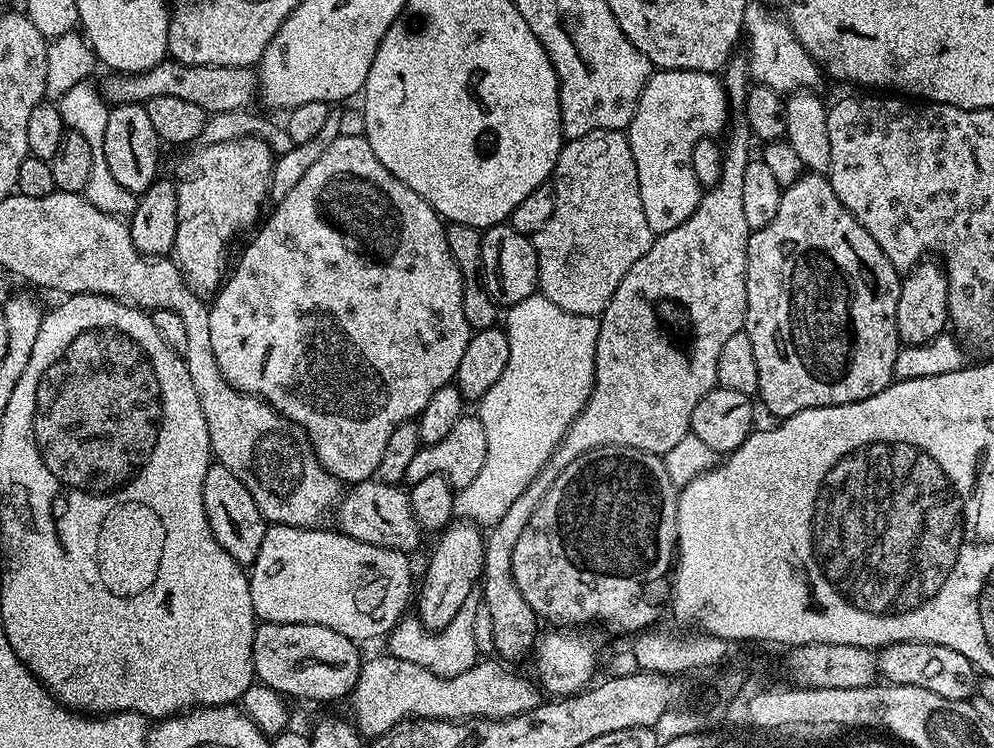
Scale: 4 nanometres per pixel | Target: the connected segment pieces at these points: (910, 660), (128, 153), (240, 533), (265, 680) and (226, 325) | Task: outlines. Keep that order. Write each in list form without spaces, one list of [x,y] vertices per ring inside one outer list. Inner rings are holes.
[[[897,642],[878,652],[878,672],[889,684],[922,686],[942,698],[971,701],[978,692],[978,669],[958,650],[938,646],[934,642]]]
[[[118,104],[109,111],[104,154],[110,173],[119,185],[135,194],[145,192],[158,178],[159,172],[156,171],[160,168],[160,148],[162,142],[158,134],[154,134],[154,126],[150,123],[150,114],[145,105]]]
[[[213,463],[206,474],[204,483],[204,505],[206,506],[206,518],[214,538],[239,564],[250,566],[254,558],[258,558],[258,546],[262,546],[266,521],[263,514],[254,506],[254,498],[250,498],[250,490],[226,470],[226,466]]]
[[[260,622],[256,625],[254,646],[252,647],[252,670],[259,683],[273,688],[285,697],[297,696],[300,700],[336,700],[339,696],[347,697],[358,682],[362,655],[357,641],[330,630],[330,626],[313,624],[269,624]]]
[[[340,135],[323,152],[322,158],[306,170],[306,175],[295,184],[294,190],[290,190],[290,194],[279,200],[275,207],[272,217],[259,225],[260,233],[245,246],[240,261],[237,264],[235,261],[230,275],[215,293],[216,301],[211,301],[208,309],[210,346],[214,346],[218,370],[222,370],[230,386],[250,396],[259,396],[274,411],[282,413],[287,420],[293,420],[308,435],[324,471],[345,485],[360,484],[376,476],[378,462],[382,462],[382,454],[386,454],[390,434],[394,434],[394,430],[407,420],[416,420],[420,412],[426,410],[426,402],[430,402],[431,396],[442,390],[442,386],[455,381],[458,362],[462,362],[462,354],[473,333],[462,310],[464,279],[446,242],[445,221],[421,196],[414,194],[410,186],[394,178],[394,174],[378,162],[378,154],[370,150],[370,142],[364,135]]]

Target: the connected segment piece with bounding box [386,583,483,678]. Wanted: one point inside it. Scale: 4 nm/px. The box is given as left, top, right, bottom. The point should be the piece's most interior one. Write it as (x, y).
(452, 651)

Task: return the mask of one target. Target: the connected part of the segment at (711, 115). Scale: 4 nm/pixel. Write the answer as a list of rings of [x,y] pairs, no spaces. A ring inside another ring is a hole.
[[[665,68],[653,71],[642,90],[642,98],[638,98],[634,118],[626,129],[630,150],[634,154],[634,166],[638,166],[638,190],[642,194],[642,210],[646,210],[646,222],[650,222],[652,233],[674,230],[674,226],[682,226],[682,222],[686,222],[686,218],[694,214],[702,195],[698,178],[694,178],[692,165],[694,146],[700,140],[719,137],[729,124],[728,95],[724,89],[723,79],[717,73]]]

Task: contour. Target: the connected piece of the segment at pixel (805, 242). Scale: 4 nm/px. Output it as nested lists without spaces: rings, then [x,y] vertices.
[[[805,174],[799,176],[789,188],[783,189],[778,202],[778,214],[770,221],[770,226],[755,229],[748,237],[748,253],[746,254],[746,318],[744,332],[754,345],[754,363],[758,366],[758,400],[765,404],[776,418],[793,416],[802,410],[811,408],[829,408],[839,404],[853,404],[862,402],[882,390],[886,390],[893,383],[894,362],[898,358],[900,349],[900,335],[898,334],[898,294],[900,293],[901,273],[882,254],[882,246],[866,234],[864,227],[838,202],[838,194],[834,194],[832,183],[824,174]]]

